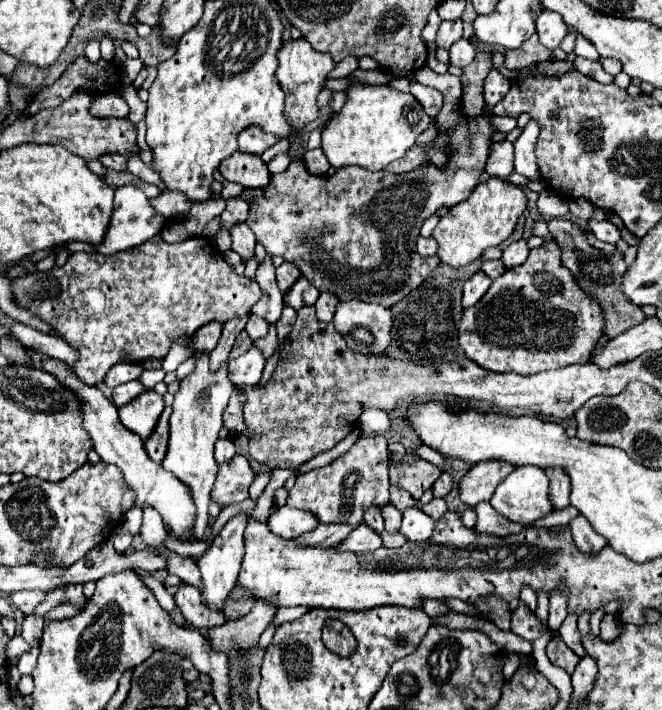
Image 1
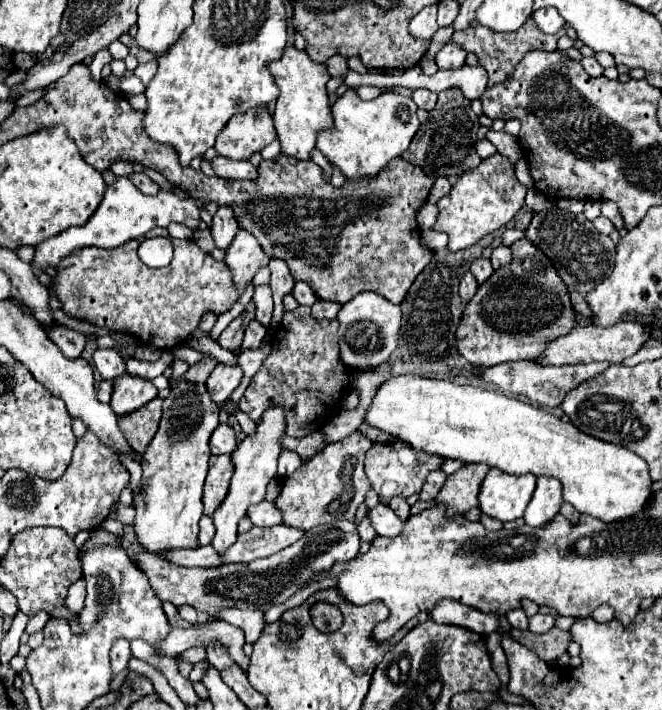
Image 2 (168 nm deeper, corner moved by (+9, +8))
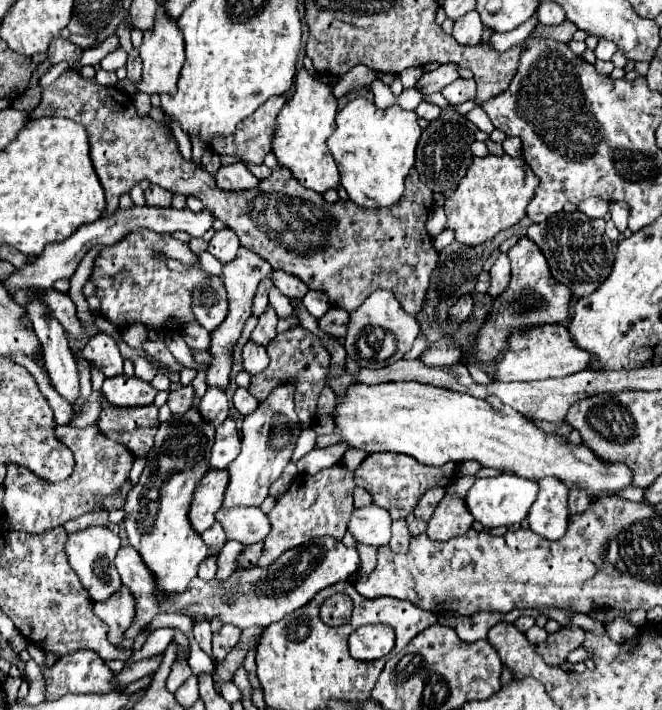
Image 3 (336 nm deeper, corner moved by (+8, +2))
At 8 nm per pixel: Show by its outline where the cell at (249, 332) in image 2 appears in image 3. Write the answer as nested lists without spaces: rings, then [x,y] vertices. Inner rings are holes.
[[[248,340],[242,348],[242,366],[244,366],[244,372],[248,372],[250,376],[260,374],[262,370],[266,370],[266,366],[268,366],[266,348]]]

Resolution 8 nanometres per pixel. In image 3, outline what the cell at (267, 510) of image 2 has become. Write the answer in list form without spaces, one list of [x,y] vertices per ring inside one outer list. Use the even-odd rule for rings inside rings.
[[[250,506],[220,508],[216,512],[216,522],[222,524],[228,540],[236,540],[244,546],[260,542],[262,538],[266,538],[270,530],[266,514],[260,508],[250,508]]]

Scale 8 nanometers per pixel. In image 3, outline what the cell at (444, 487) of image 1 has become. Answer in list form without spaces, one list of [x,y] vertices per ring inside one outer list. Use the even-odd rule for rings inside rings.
[[[444,488],[428,490],[428,492],[420,498],[418,506],[414,508],[414,518],[428,522],[428,520],[432,518],[432,514],[434,514],[434,510],[436,510],[436,506],[438,506],[438,502],[440,502],[442,498],[444,498]]]

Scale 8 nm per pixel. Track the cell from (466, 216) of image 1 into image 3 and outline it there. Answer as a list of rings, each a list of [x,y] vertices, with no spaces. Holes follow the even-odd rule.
[[[484,156],[472,158],[468,174],[458,184],[456,192],[446,200],[448,228],[456,232],[458,242],[470,246],[482,244],[484,240],[494,238],[500,230],[506,230],[520,222],[526,216],[526,206],[534,198],[534,190],[540,184],[538,176],[522,158],[504,156]]]

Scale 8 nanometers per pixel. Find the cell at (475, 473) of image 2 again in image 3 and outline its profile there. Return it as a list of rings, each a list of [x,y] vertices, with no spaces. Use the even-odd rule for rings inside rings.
[[[444,496],[434,516],[428,522],[426,534],[430,540],[446,542],[454,536],[462,536],[472,528],[474,518],[466,510],[466,502],[460,496]]]

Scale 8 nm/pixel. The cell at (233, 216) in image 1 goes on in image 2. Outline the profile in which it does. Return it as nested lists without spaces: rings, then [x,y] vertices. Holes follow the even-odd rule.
[[[219,206],[217,214],[213,216],[213,224],[211,224],[211,234],[215,238],[215,246],[225,250],[231,244],[237,230],[239,230],[239,224],[235,220],[233,208]]]

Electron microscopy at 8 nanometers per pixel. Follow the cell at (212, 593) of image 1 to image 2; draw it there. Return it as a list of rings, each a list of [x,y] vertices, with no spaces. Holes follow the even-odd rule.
[[[271,408],[269,412],[265,412],[265,418],[257,422],[257,432],[253,436],[247,436],[231,454],[235,464],[235,474],[231,478],[227,498],[221,502],[221,506],[213,514],[215,536],[211,540],[211,546],[217,550],[217,554],[223,556],[231,548],[231,544],[237,540],[237,522],[247,514],[247,508],[265,498],[265,486],[277,474],[277,458],[281,454],[279,438],[283,434],[285,434],[285,418],[281,414],[281,408]]]

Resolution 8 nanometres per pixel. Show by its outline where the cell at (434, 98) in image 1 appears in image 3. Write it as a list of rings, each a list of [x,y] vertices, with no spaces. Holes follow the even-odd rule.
[[[420,102],[420,106],[416,108],[416,114],[426,120],[436,120],[440,116],[440,106],[430,104],[430,102]]]

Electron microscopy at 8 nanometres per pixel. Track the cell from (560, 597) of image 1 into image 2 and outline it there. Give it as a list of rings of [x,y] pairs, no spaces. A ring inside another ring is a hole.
[[[537,614],[529,620],[529,630],[537,632],[537,634],[543,634],[543,632],[547,632],[555,626],[555,620],[557,620],[557,614],[545,614],[545,616]]]

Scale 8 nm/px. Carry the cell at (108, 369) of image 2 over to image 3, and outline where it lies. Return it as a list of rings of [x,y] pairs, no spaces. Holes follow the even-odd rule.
[[[98,332],[94,338],[88,340],[88,344],[82,350],[82,358],[94,362],[108,378],[122,374],[124,358],[118,350],[116,340],[106,332]]]

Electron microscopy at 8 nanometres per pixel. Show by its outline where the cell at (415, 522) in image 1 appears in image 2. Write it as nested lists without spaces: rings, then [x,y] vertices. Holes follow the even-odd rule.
[[[379,504],[377,508],[369,510],[371,524],[379,536],[397,536],[403,532],[405,520],[401,520],[387,504]]]

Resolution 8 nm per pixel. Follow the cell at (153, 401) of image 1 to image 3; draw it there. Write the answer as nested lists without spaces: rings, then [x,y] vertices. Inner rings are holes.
[[[126,374],[106,378],[102,392],[108,398],[108,402],[116,406],[148,406],[154,402],[154,396],[158,394],[152,384],[136,376],[130,378]]]

